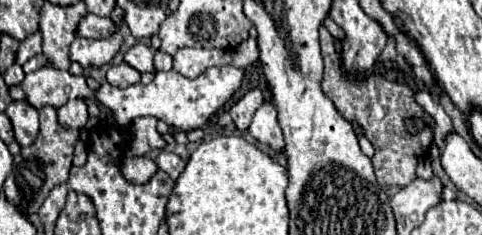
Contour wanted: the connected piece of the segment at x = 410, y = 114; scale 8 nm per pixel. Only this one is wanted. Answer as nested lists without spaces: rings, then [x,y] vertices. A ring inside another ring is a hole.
[[[325,26],[319,30],[321,34],[321,52],[325,60],[325,76],[323,76],[323,92],[335,102],[337,110],[351,122],[359,124],[365,132],[365,136],[375,146],[373,168],[379,184],[385,186],[407,186],[413,182],[415,168],[419,160],[427,154],[431,142],[433,142],[433,118],[415,102],[415,90],[407,84],[399,84],[397,80],[387,80],[381,74],[369,74],[359,84],[349,84],[347,72],[343,70],[341,56],[335,48],[335,38],[329,34]],[[409,118],[423,120],[423,128],[413,134],[407,128]]]

